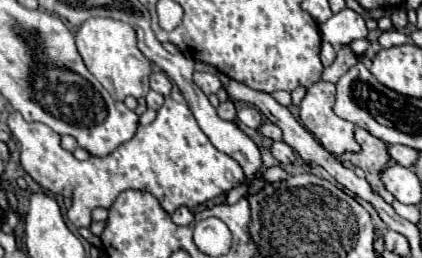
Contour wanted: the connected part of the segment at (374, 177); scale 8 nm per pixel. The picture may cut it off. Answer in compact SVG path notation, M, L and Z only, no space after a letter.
M356 129L356 141L360 143L360 153L344 153L342 157L348 159L352 165L362 167L366 171L366 181L372 185L372 189L384 197L386 203L394 201L394 195L386 191L384 183L380 181L380 173L386 169L388 157L388 145L380 141L378 137L372 137L366 129Z

